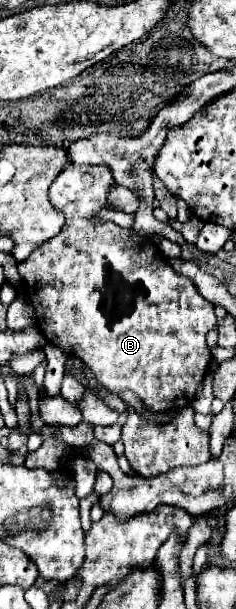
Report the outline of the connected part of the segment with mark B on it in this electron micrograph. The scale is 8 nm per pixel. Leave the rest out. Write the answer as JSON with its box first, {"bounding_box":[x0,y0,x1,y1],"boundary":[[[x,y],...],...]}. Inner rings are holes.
{"bounding_box":[18,164,216,412],"boundary":[[[66,164],[62,168],[62,172],[56,176],[56,180],[52,182],[50,186],[50,202],[52,206],[64,214],[66,222],[60,230],[58,236],[54,236],[48,244],[44,244],[44,248],[38,248],[36,252],[32,252],[32,256],[26,260],[26,262],[20,262],[18,264],[18,274],[22,276],[24,284],[26,284],[26,294],[28,294],[28,300],[32,302],[34,310],[36,310],[36,322],[38,326],[42,328],[46,340],[54,346],[58,346],[62,352],[70,354],[70,356],[76,356],[80,358],[82,362],[86,362],[90,366],[90,370],[94,372],[94,376],[98,378],[98,382],[110,390],[112,394],[120,394],[124,390],[132,390],[138,398],[144,400],[146,406],[150,406],[152,410],[156,412],[166,412],[166,410],[178,410],[178,408],[184,408],[184,406],[190,406],[192,400],[194,400],[194,394],[200,386],[200,382],[204,380],[206,372],[208,372],[208,366],[210,366],[210,360],[212,360],[212,354],[206,346],[206,334],[208,330],[212,330],[216,326],[216,314],[214,314],[214,304],[210,304],[208,300],[204,300],[196,286],[192,284],[190,278],[186,276],[180,276],[178,272],[174,272],[174,268],[166,262],[164,254],[160,252],[160,248],[146,236],[140,236],[136,234],[134,230],[126,230],[126,228],[120,228],[118,224],[106,220],[106,222],[94,222],[94,218],[110,208],[108,204],[108,196],[110,196],[110,190],[114,186],[114,176],[112,176],[112,170],[108,170],[106,166],[76,166],[76,164]]]}

